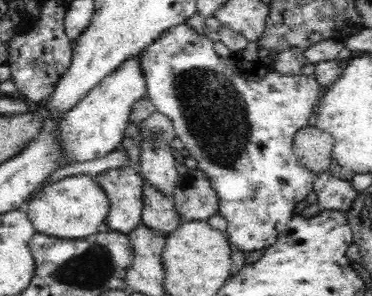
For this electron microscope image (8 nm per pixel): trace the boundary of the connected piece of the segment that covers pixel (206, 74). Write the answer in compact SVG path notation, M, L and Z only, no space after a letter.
M188 23L178 24L166 30L162 36L158 36L150 46L147 46L139 54L139 63L141 73L146 81L145 98L152 101L156 110L170 117L173 122L173 127L177 132L178 138L184 143L185 153L196 159L197 166L206 173L212 189L216 192L219 199L219 212L228 221L227 236L236 248L242 251L247 257L251 258L261 253L263 249L272 246L276 240L280 238L280 234L287 230L288 224L295 214L296 206L299 202L306 200L306 197L313 190L313 184L316 175L304 168L294 154L294 134L308 125L308 118L312 114L318 98L320 98L321 86L318 84L316 77L313 74L292 76L291 74L280 74L276 72L270 64L264 64L259 59L255 61L245 61L239 55L221 57L214 51L214 41L206 37L206 35L198 34Z

